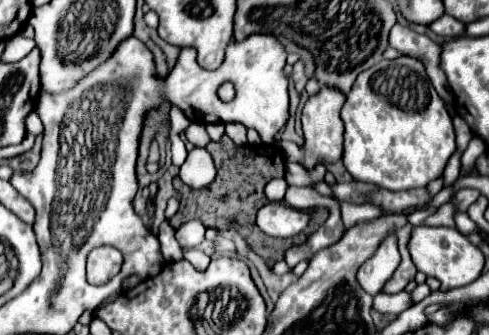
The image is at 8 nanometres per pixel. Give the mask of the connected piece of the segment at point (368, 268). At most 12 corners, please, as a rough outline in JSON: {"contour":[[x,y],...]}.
{"contour":[[390,232],[358,270],[368,294],[382,286],[400,264],[398,238]]}

